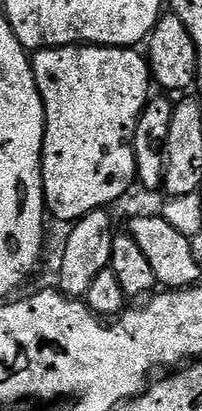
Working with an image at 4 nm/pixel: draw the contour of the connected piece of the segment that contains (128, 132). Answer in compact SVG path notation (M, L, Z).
M76 45L73 47L44 47L42 51L34 52L31 59L31 72L35 74L37 89L41 93L41 101L45 109L47 127L43 131L43 202L46 210L55 219L60 219L66 225L74 224L75 220L85 217L94 211L110 208L127 190L136 186L135 154L133 153L133 137L137 129L137 121L145 109L148 99L153 95L153 80L151 69L146 58L138 50L129 47L96 47L94 45Z

